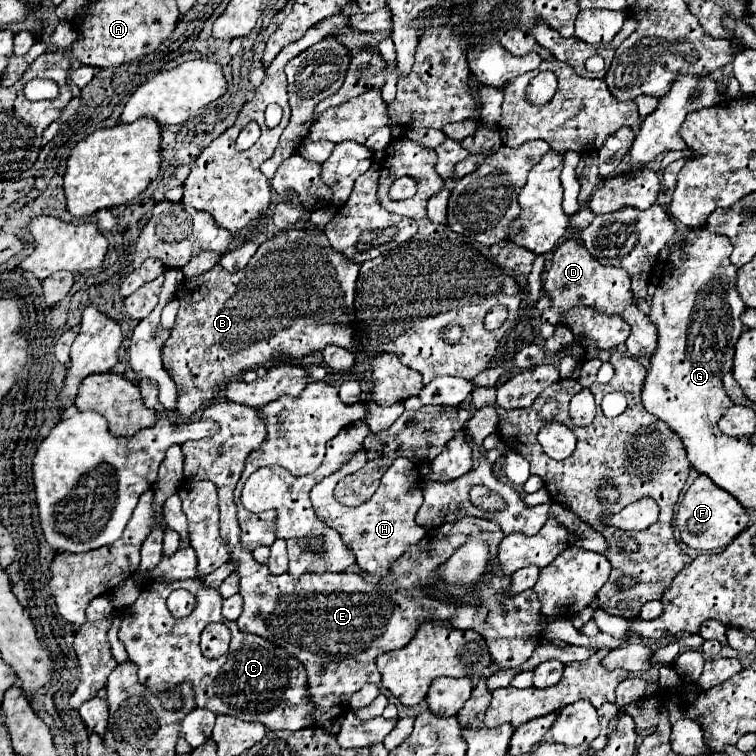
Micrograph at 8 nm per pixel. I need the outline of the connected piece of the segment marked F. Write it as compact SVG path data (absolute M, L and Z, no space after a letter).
M699 474L695 482L689 486L689 490L685 492L675 520L677 520L679 536L689 548L717 550L717 548L725 548L747 526L749 516L735 496L731 496L729 492L723 492L705 474Z

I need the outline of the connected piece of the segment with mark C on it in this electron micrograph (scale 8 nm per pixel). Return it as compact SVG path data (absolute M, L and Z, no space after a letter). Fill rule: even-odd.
M195 578L177 580L177 582L153 582L153 584L145 586L141 590L141 596L133 602L133 606L129 606L125 610L123 622L119 628L119 640L125 644L129 660L133 664L137 664L137 668L139 668L139 680L145 686L149 686L149 690L155 690L155 692L161 692L165 688L173 688L179 682L191 682L197 708L207 708L213 714L231 714L231 716L245 720L245 722L257 720L257 722L265 724L269 730L301 730L301 728L313 726L313 720L311 720L313 704L309 702L307 674L305 674L303 664L299 660L295 660L293 656L289 656L283 648L277 648L275 644L271 644L269 640L237 630L235 622L229 622L221 616L221 600L223 598L221 598L219 590L209 588L203 582L201 582L199 590L197 590L197 586L199 586L199 582ZM177 588L197 590L197 592L193 592L197 604L195 604L193 612L185 618L175 618L167 610L167 604L165 604L169 592L173 592ZM211 622L223 622L231 630L231 648L229 648L227 656L221 656L217 660L203 658L203 654L199 650L199 634Z

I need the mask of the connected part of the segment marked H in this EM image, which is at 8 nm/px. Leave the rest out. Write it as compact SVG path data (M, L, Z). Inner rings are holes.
M357 450L351 460L341 466L339 470L323 478L313 490L311 490L311 502L315 514L331 528L335 528L343 542L355 550L357 564L361 570L365 570L371 576L383 578L391 564L415 542L419 542L427 532L423 526L417 526L415 514L423 504L423 480L419 478L419 468L407 458L395 458L395 462L387 468L387 472L381 478L381 484L377 492L361 506L357 508L345 508L333 498L335 484L345 476L356 472L367 462L367 452Z

